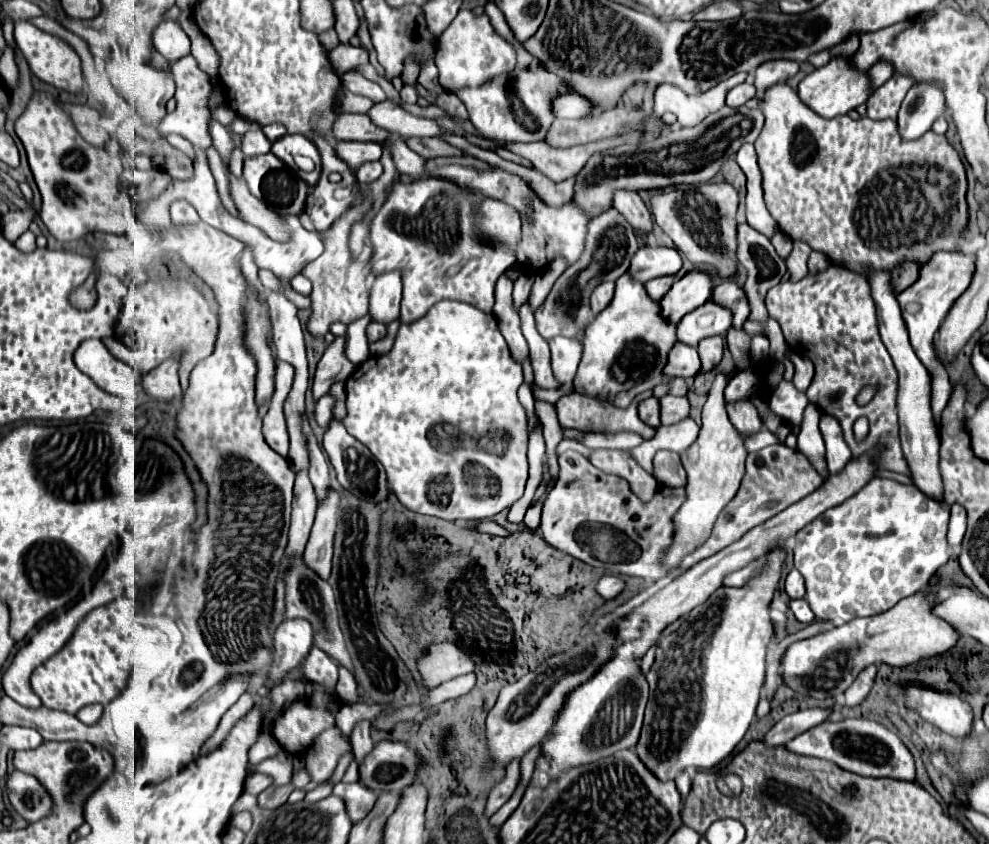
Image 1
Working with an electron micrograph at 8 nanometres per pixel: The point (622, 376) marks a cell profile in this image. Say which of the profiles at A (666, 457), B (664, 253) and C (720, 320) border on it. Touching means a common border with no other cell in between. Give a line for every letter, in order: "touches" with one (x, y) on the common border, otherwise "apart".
A: apart
B: touches (634, 279)
C: touches (675, 333)

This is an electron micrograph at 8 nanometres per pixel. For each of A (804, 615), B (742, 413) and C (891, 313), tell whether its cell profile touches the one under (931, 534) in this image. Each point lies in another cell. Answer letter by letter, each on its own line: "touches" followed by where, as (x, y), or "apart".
A: touches (810, 608)
B: apart
C: touches (928, 496)

